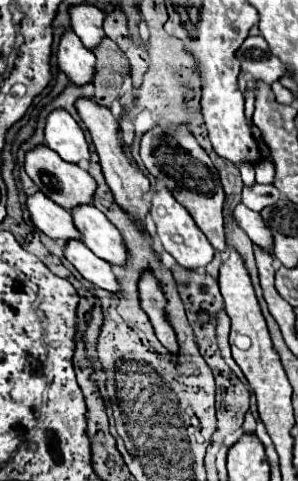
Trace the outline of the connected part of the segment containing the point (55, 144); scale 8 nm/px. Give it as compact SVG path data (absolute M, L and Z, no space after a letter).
M56 109L48 115L46 145L68 163L90 163L90 149L84 131L64 109Z

